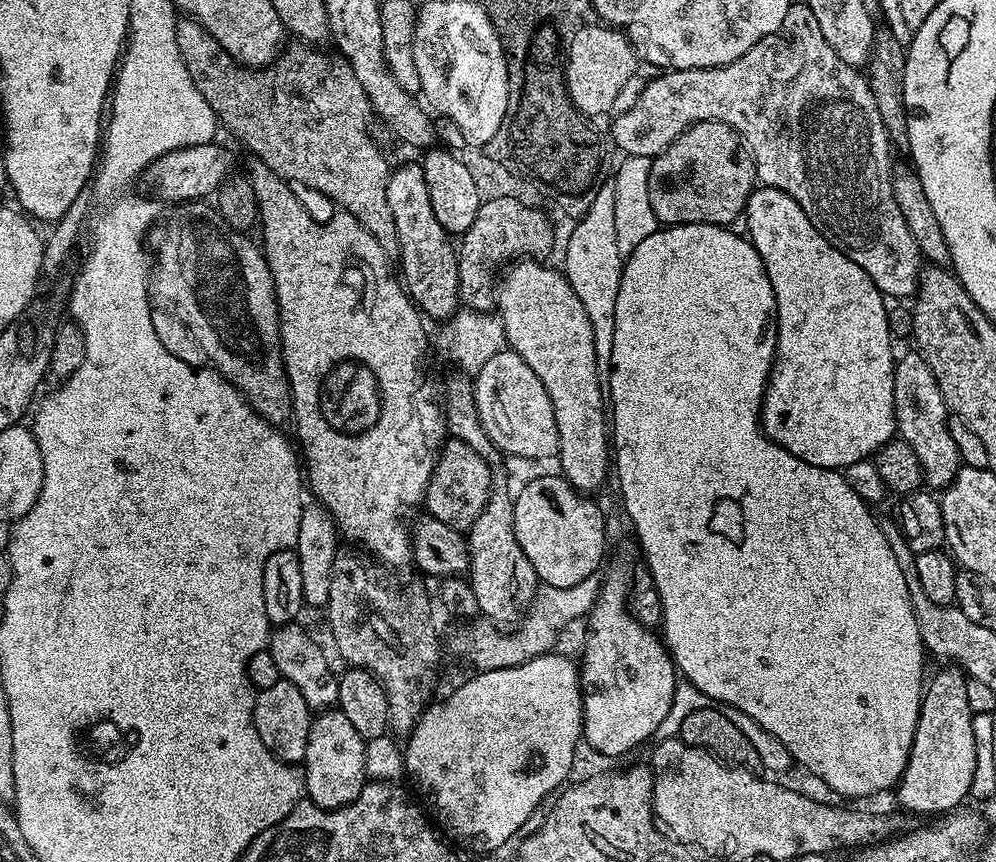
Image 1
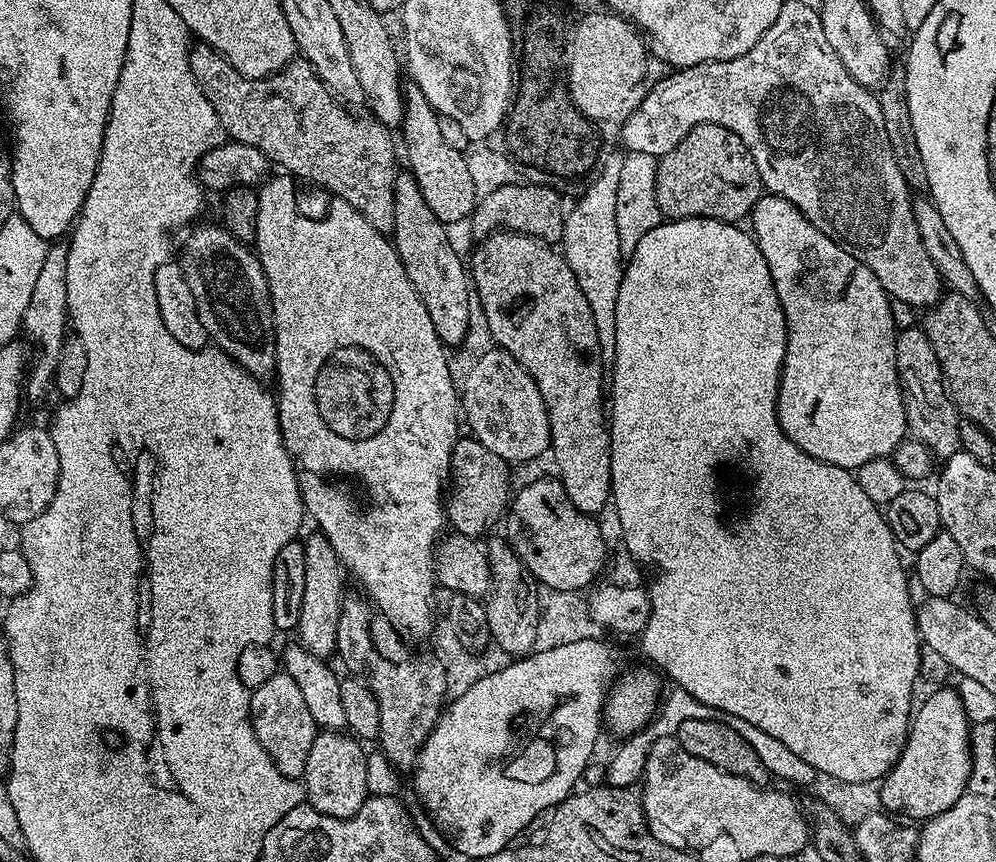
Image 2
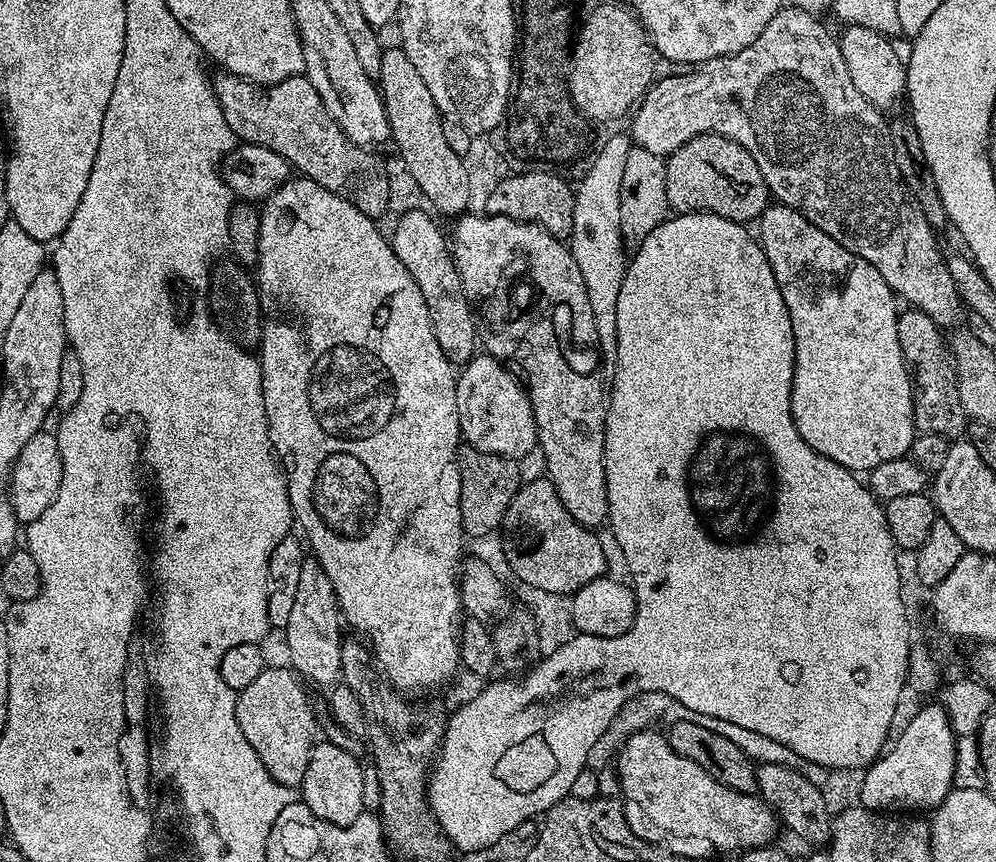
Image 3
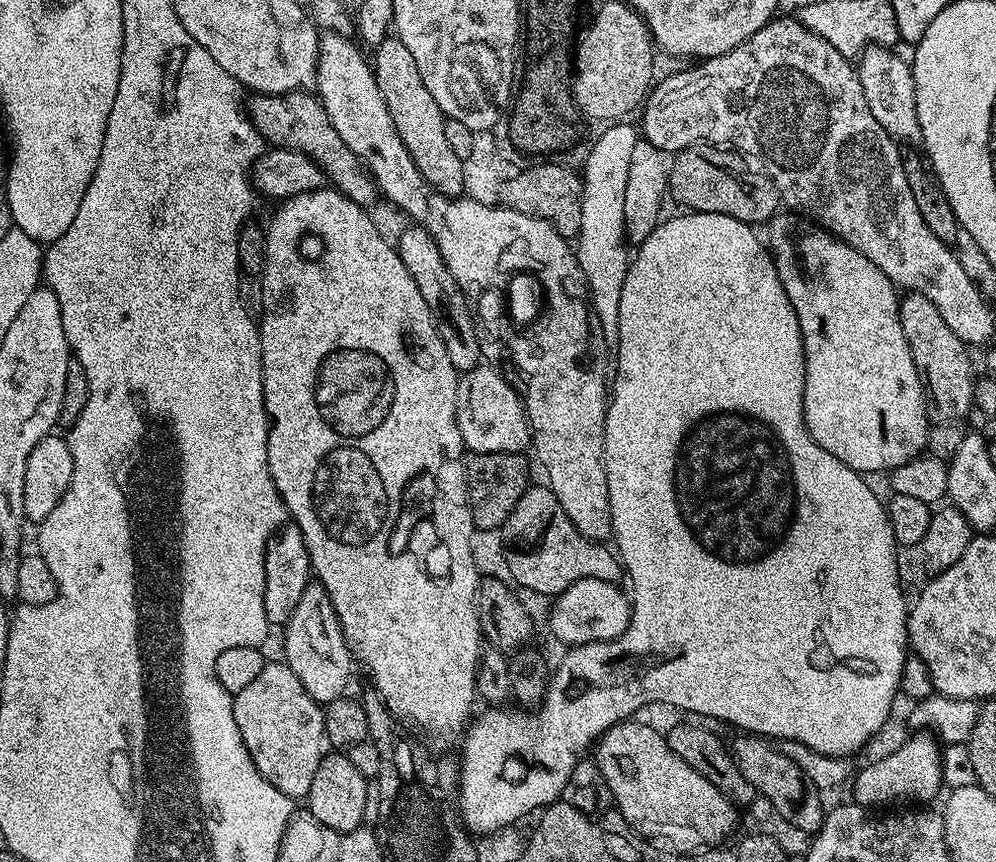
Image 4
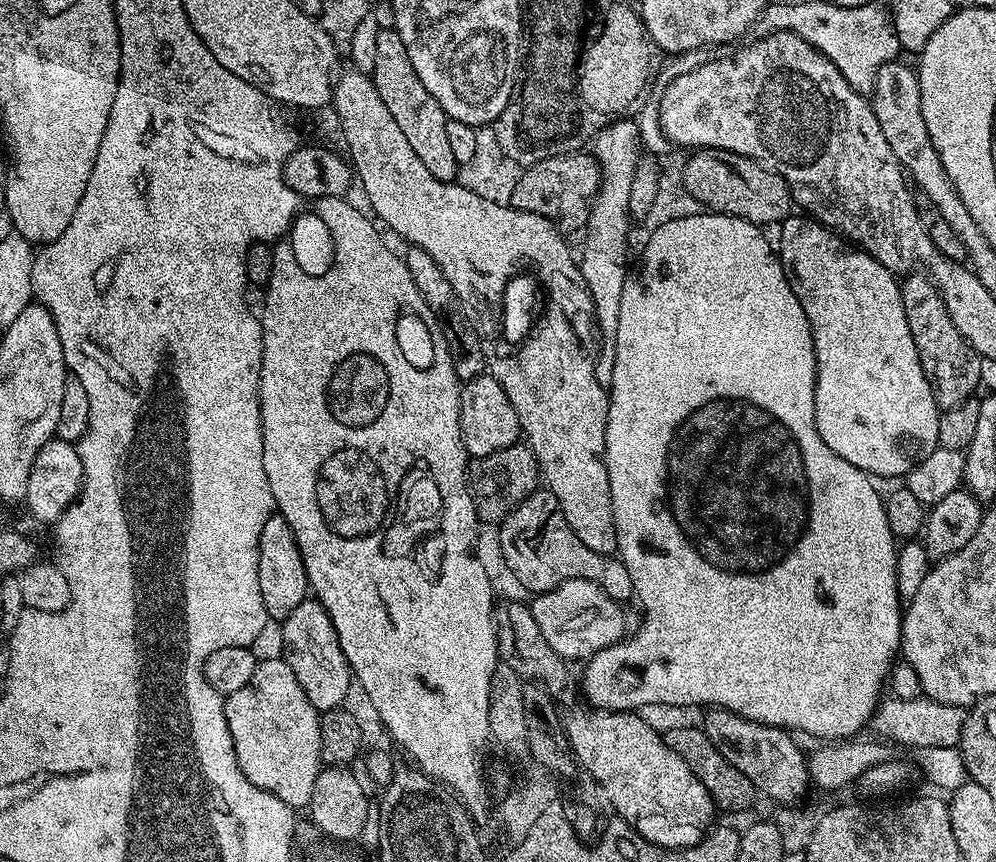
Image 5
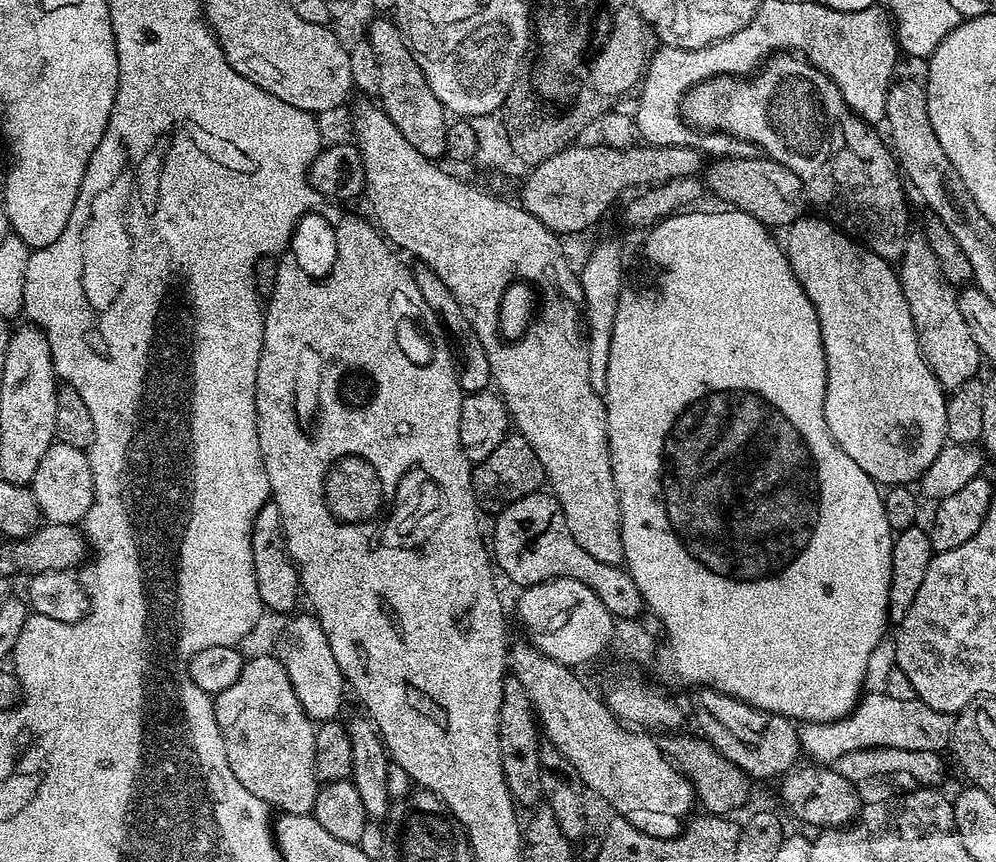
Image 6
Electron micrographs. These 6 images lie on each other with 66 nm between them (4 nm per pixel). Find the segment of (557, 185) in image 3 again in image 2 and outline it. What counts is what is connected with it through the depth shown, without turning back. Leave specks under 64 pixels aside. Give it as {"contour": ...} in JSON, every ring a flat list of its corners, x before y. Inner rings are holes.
{"contour":[[517,182,494,190,494,194,479,197,478,203,470,217,472,232,479,238,487,238,493,232,507,230,522,232,525,236,534,236,546,244,555,245,564,238,565,209,560,209,561,193,545,184]]}

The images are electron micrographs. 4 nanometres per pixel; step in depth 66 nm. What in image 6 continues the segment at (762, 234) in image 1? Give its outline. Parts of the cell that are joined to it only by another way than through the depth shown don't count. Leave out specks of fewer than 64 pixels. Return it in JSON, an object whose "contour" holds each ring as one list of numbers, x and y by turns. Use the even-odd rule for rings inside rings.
{"contour":[[801,215,800,219,794,221,793,224,787,225,786,233,788,232,788,237,783,237,782,247,784,253,788,256,790,270,794,274,794,278,798,278,802,290,806,290,806,297,810,298,810,302,813,303,818,316,818,326,821,328,822,346,824,347,826,366,828,367,824,421,838,447,846,454,850,454,850,458,854,458,854,462,858,462,858,466,862,466,862,470,866,470,866,474,870,474,870,478,875,480,877,485,915,485,930,466,930,462,934,462,934,458,938,458,938,454,944,449,948,440,948,431,946,430,946,406,948,401,945,389,940,387,940,383,930,370,930,366,924,361,924,355,920,353,918,338,914,330,914,318,910,318,910,306,906,306,906,294,902,294,897,269,889,261,884,260,878,254,874,254,863,244,853,240,851,236,847,236,845,232,841,232,836,225,829,224,819,215,808,215]]}

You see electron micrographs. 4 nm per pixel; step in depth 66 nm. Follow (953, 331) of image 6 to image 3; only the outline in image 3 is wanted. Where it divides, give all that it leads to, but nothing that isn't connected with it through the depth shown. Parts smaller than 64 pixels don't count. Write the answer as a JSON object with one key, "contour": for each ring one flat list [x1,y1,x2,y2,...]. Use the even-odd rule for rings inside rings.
{"contour":[[913,307,904,311,896,318,898,342,902,346,904,365,910,370,912,378,912,401,917,433,943,436,945,440,955,442,965,435,969,419,958,398,956,365,952,362,949,341,940,333,943,332,941,325,934,323,925,312]]}

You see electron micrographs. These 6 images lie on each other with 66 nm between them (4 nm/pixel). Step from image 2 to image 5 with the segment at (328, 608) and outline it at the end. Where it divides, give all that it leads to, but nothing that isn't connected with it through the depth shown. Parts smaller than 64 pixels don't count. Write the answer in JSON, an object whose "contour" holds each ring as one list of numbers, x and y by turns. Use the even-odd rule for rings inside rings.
{"contour":[[309,598,296,607,294,614,283,620,282,628,283,655,310,702,319,712,341,707,350,686,352,687,352,675,342,654,342,646,338,646,338,634,334,634,330,614,326,614,324,607,315,598]]}

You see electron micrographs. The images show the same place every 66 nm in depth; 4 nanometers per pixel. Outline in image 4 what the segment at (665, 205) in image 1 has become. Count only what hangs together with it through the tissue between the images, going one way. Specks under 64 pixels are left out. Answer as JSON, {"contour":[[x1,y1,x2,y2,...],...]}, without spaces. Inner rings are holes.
{"contour":[[691,144,675,153,668,169,667,191,671,198,685,204,685,209,726,214,753,226,767,225,782,204,771,178,753,167,741,153,718,144]]}

